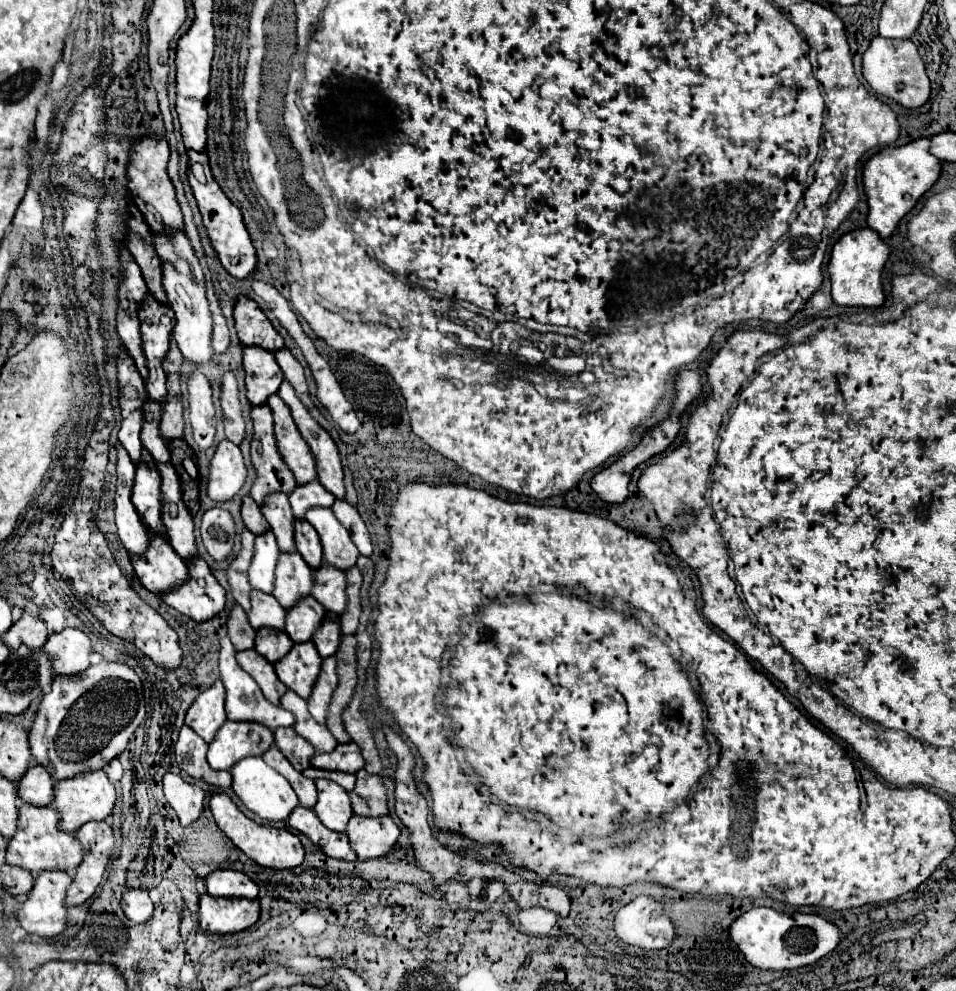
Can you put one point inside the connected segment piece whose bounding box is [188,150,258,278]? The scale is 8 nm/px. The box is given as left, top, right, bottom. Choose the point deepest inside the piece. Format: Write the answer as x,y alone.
228,235

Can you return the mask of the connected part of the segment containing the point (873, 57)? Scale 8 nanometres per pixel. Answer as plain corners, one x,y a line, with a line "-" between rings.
876,36
870,42
870,48
864,52
862,74
876,94
890,98
904,108
920,108
930,98
930,80
912,40
886,40
882,36

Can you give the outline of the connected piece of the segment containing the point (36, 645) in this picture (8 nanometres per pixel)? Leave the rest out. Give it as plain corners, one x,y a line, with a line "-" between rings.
22,614
22,618
14,622
10,630
2,636
2,642
10,650
18,650
20,644
26,644
30,650
40,650
46,644
46,638
48,638
46,624
36,616

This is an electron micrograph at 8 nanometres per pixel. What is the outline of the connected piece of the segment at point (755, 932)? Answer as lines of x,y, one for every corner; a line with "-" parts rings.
752,908
730,926
730,940
758,970
792,970
818,962
840,942
840,930
816,914
786,914
772,908

